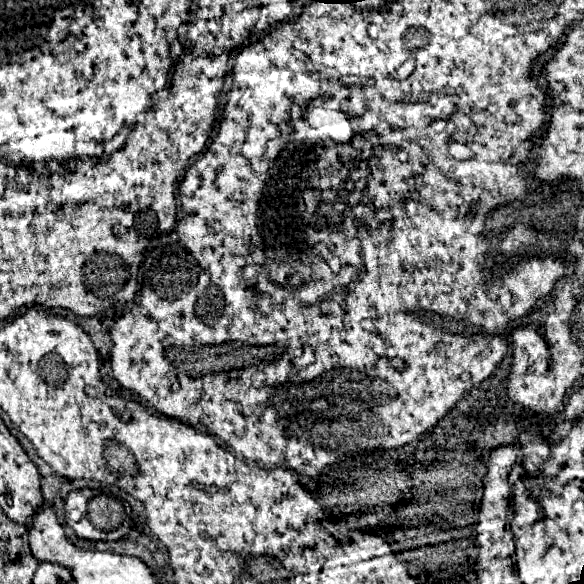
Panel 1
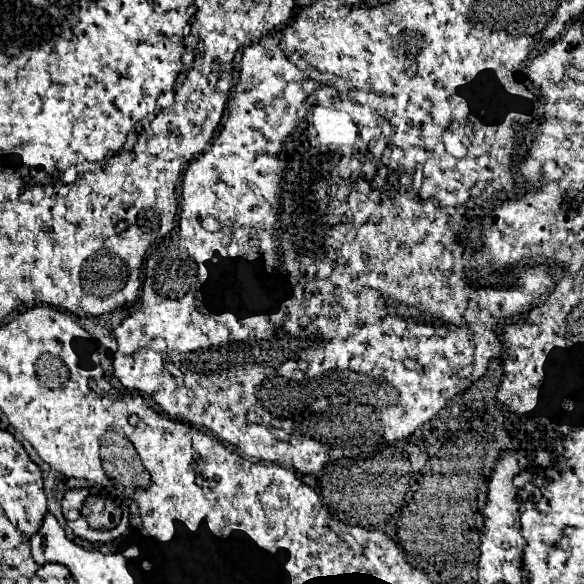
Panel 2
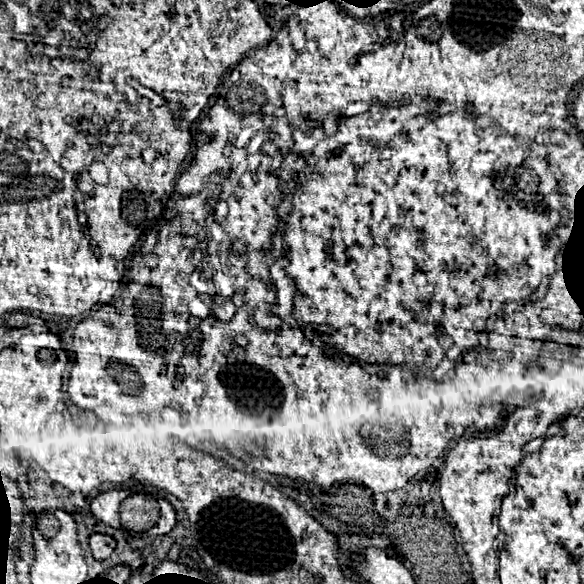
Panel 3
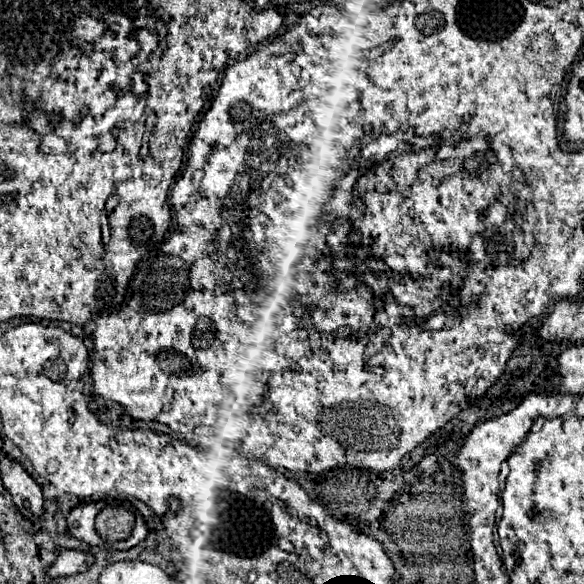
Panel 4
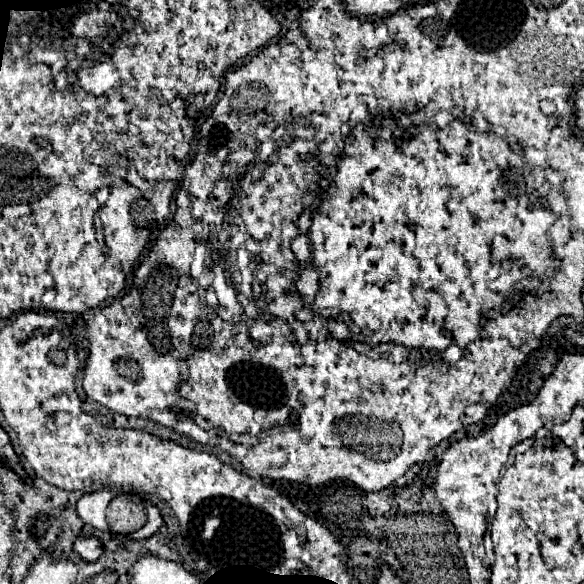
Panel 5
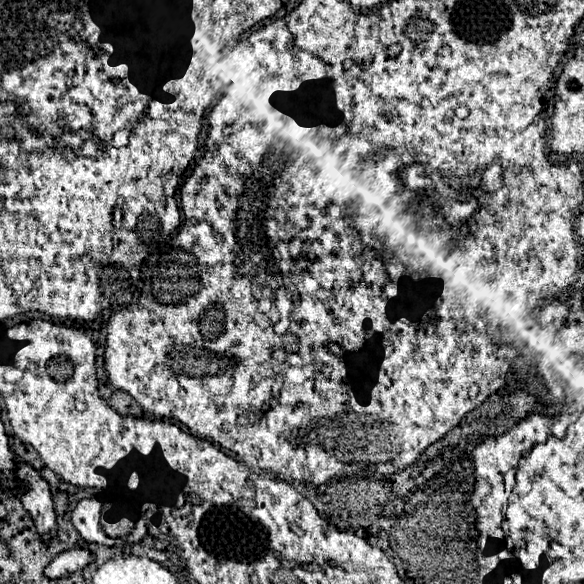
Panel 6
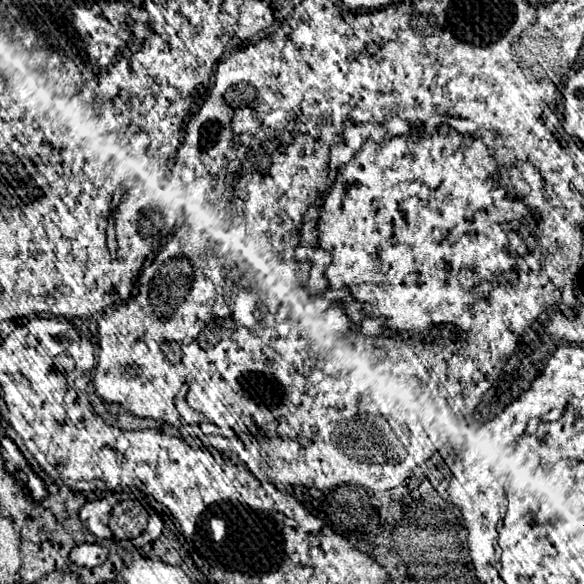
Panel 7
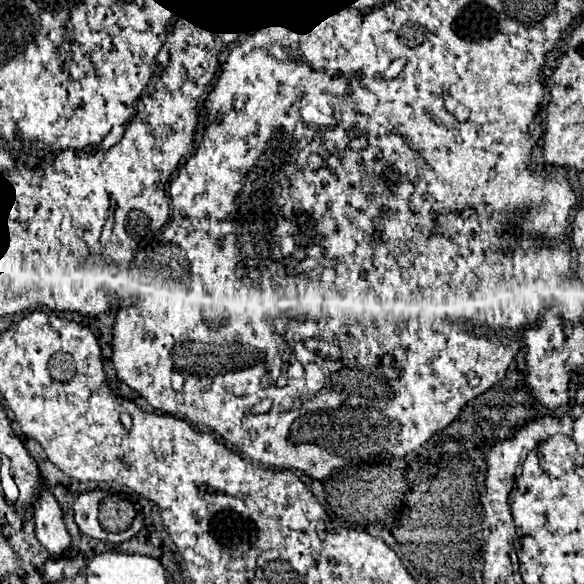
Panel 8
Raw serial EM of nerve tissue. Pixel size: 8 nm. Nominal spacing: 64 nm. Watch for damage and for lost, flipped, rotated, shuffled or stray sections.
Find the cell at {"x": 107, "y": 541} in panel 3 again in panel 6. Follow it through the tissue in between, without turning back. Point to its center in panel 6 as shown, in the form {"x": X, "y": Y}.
{"x": 70, "y": 562}

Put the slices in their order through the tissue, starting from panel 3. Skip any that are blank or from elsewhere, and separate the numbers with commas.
3, 5, 7, 4, 6, 8, 1, 2

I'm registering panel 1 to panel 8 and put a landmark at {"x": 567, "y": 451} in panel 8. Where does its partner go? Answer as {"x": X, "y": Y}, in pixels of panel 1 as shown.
{"x": 560, "y": 451}

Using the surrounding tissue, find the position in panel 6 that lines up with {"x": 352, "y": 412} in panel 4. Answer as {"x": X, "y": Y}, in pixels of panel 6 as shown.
{"x": 355, "y": 425}

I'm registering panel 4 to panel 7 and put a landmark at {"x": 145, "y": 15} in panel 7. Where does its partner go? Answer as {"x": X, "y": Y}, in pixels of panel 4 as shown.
{"x": 150, "y": 29}

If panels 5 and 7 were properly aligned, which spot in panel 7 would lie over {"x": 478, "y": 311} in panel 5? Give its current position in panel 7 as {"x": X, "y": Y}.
{"x": 471, "y": 306}

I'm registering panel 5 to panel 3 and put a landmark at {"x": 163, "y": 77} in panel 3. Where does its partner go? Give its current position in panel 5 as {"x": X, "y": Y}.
{"x": 172, "y": 76}

